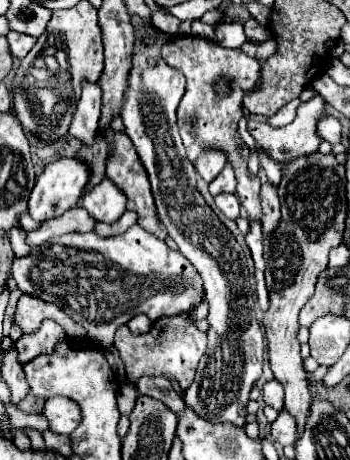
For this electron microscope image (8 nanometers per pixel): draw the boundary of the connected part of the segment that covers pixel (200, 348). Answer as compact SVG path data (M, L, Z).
M196 307L184 311L182 315L158 319L144 335L134 335L128 325L118 327L114 347L118 349L120 359L126 365L126 375L132 383L136 383L140 377L166 377L170 381L176 381L184 391L190 387L198 361L206 353L206 333L198 331L196 321L192 319L194 309Z

